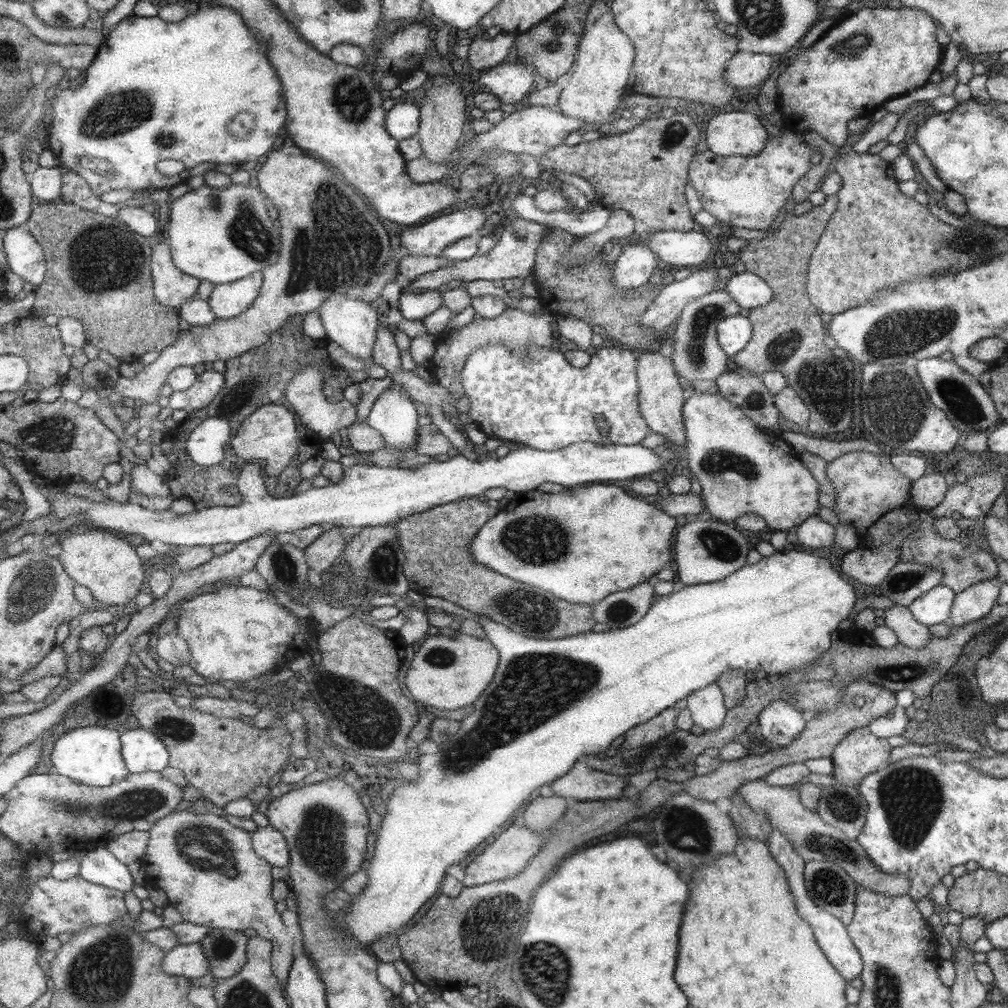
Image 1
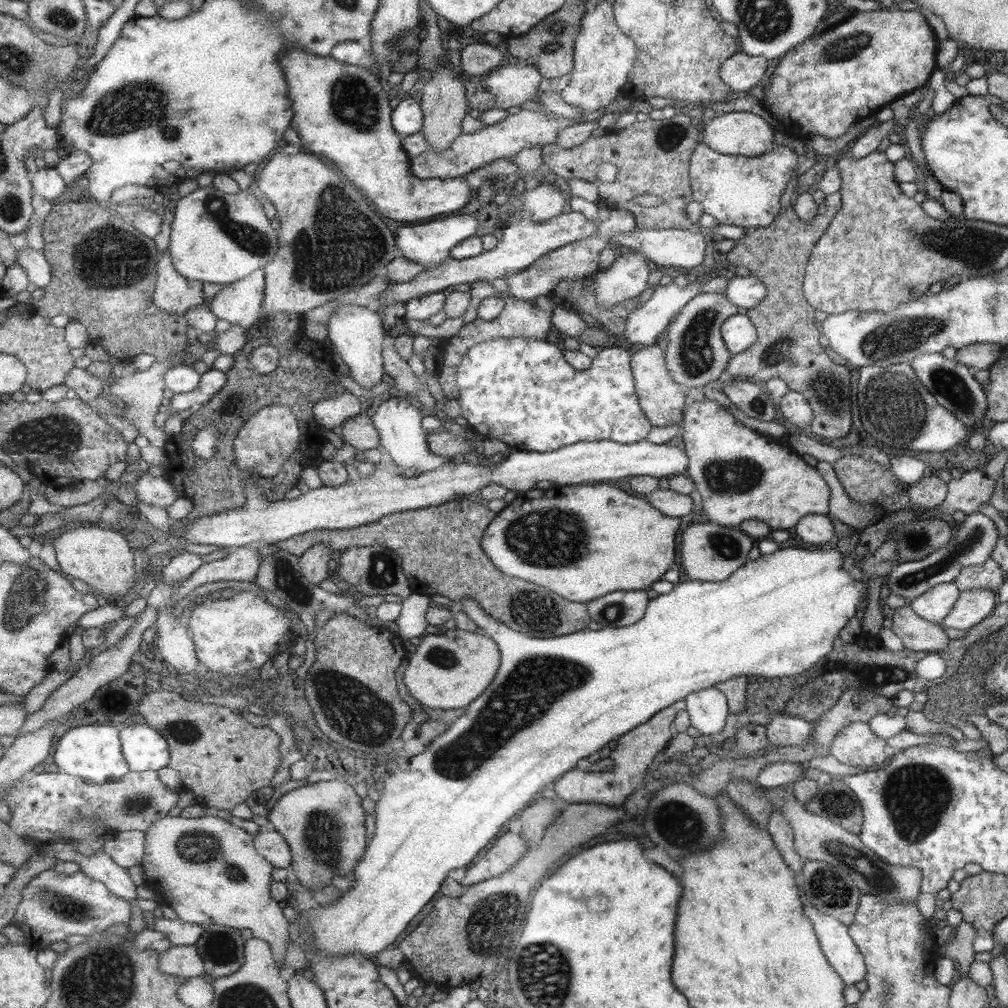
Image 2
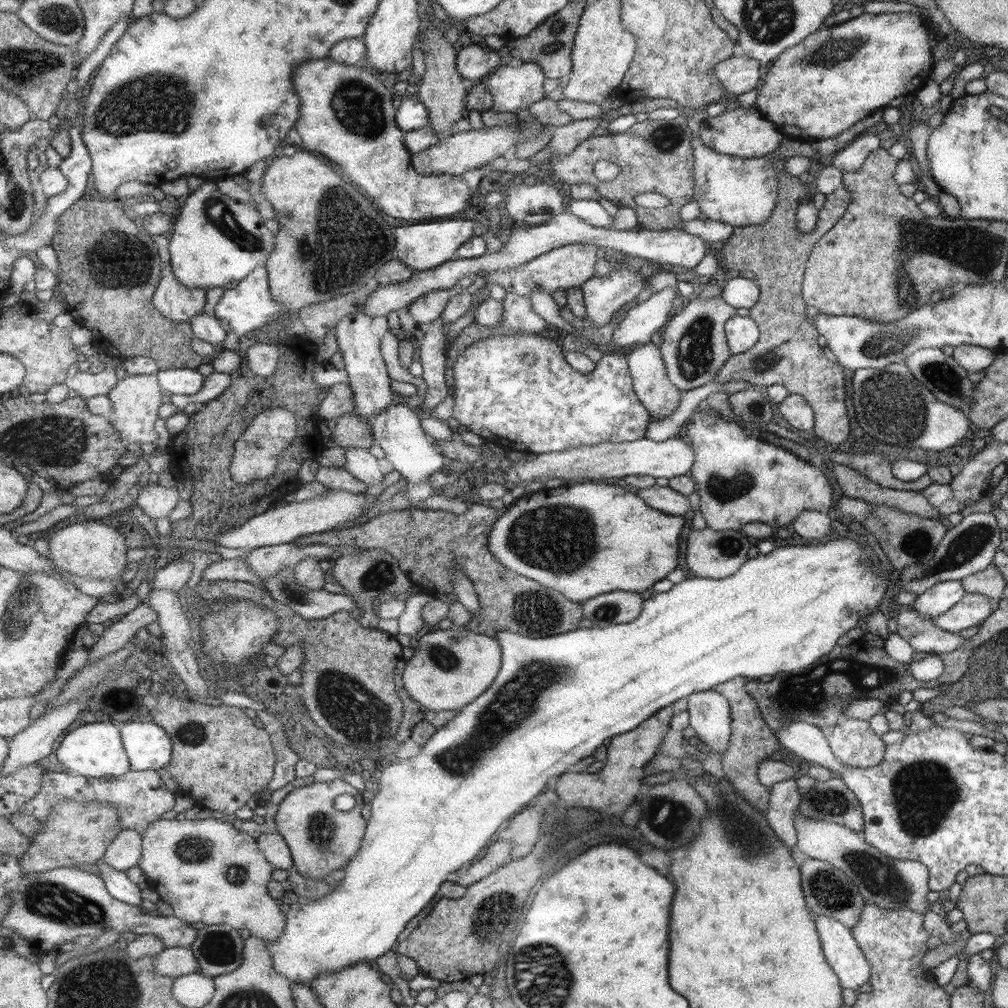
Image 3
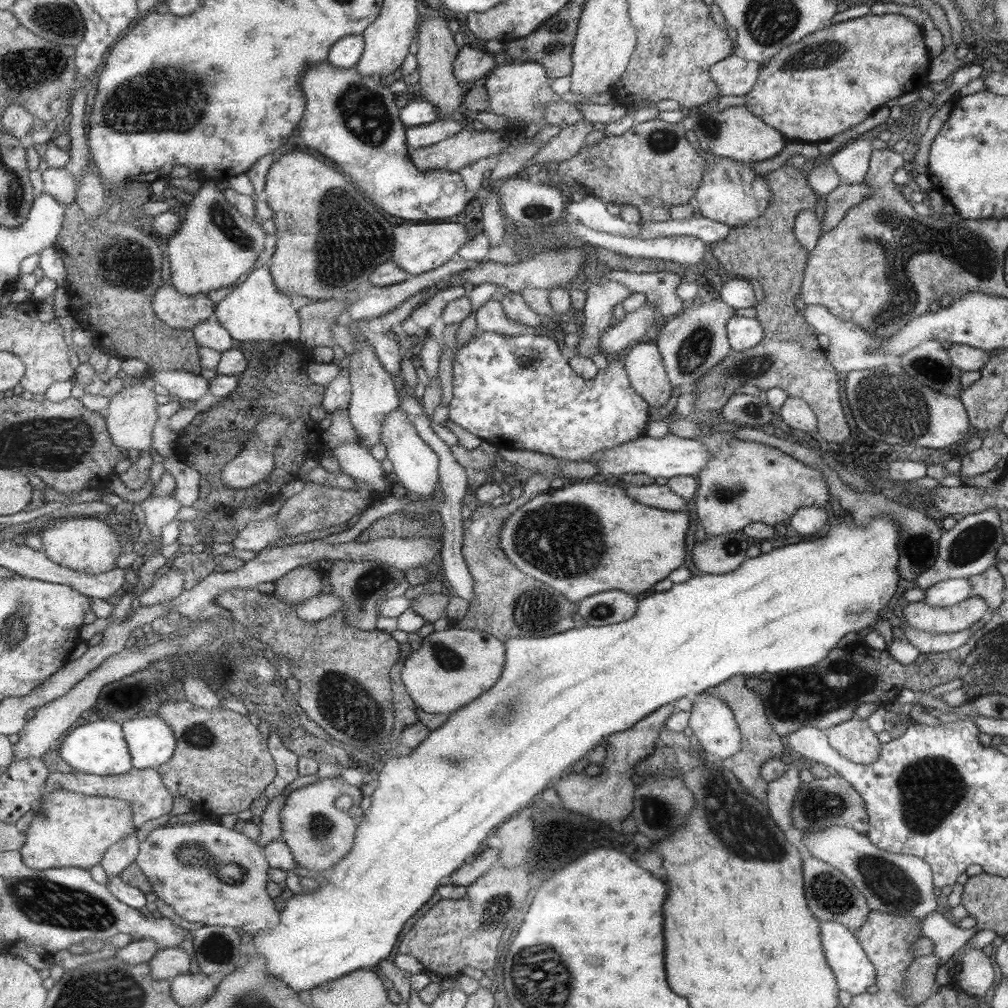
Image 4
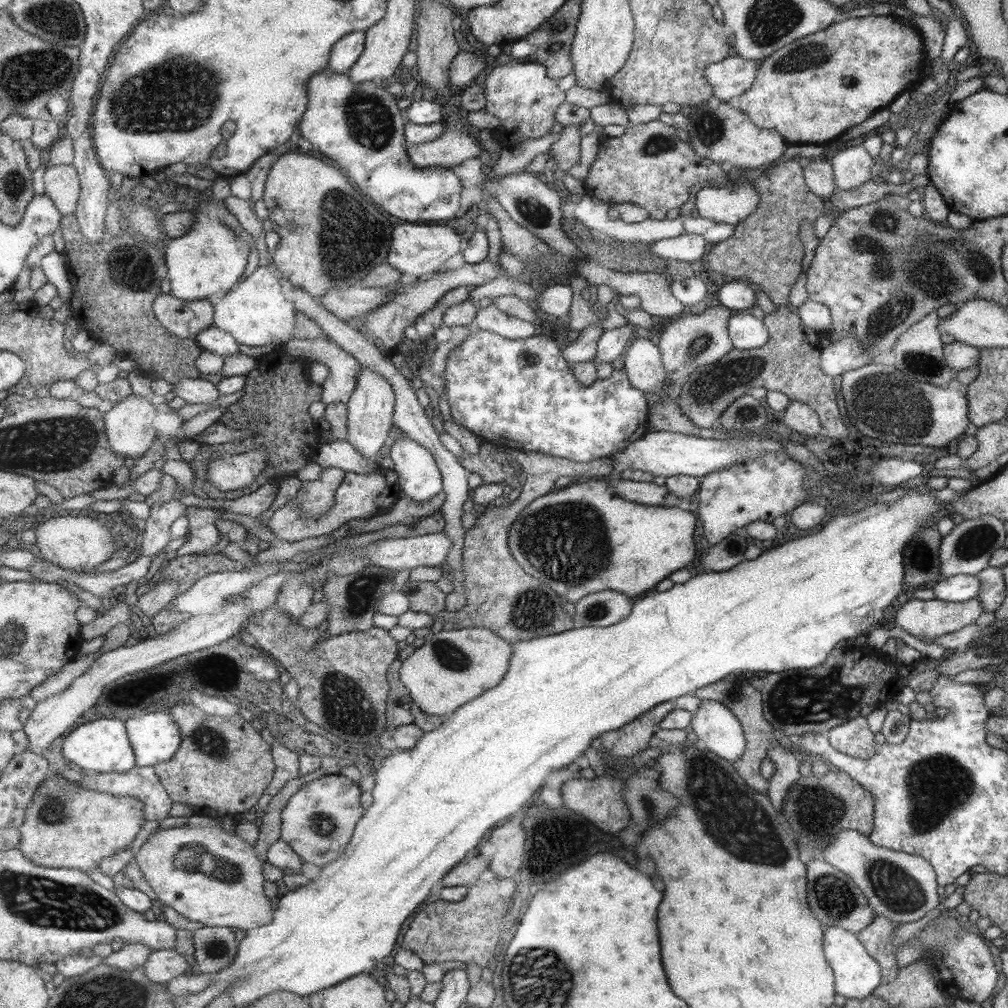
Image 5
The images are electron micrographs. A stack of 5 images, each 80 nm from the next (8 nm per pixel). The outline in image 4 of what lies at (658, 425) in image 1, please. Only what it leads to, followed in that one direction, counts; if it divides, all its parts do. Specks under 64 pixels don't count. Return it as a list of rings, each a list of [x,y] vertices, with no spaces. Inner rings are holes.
[[[637,343],[625,356],[623,362],[627,368],[628,379],[631,380],[631,386],[649,406],[653,408],[662,408],[669,400],[672,386],[668,382],[667,369],[661,364],[660,352],[653,344]]]

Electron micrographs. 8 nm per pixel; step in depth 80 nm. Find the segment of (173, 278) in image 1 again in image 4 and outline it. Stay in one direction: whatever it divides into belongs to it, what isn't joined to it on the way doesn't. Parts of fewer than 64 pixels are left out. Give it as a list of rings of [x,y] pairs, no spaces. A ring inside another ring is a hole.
[[[164,284],[154,298],[154,309],[169,326],[177,329],[191,329],[204,320],[215,317],[213,302],[205,293],[186,295],[177,287]]]

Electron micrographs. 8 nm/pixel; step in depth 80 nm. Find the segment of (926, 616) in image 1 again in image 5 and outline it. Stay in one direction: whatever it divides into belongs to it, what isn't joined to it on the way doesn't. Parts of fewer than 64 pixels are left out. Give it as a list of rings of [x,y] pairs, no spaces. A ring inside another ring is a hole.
[[[954,575],[939,579],[929,586],[935,595],[934,600],[949,603],[963,603],[976,598],[979,592],[979,581],[973,575]]]

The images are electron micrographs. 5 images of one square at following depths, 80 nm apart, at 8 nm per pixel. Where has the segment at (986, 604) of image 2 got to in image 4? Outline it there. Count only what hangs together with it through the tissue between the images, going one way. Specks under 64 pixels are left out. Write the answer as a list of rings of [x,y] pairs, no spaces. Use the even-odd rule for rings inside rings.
[[[972,596],[959,602],[958,604],[941,607],[929,607],[922,601],[909,603],[901,612],[902,616],[900,620],[903,620],[909,627],[916,628],[925,632],[932,633],[953,633],[961,630],[968,629],[972,624],[975,624],[977,620],[982,620],[981,616],[985,614],[987,606],[983,599]]]

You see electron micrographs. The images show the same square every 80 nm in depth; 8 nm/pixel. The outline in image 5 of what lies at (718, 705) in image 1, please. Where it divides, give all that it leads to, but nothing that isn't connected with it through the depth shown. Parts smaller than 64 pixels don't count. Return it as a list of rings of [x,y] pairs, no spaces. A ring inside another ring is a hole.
[[[714,700],[700,701],[691,718],[691,729],[709,752],[732,763],[744,749],[744,736],[737,718]]]

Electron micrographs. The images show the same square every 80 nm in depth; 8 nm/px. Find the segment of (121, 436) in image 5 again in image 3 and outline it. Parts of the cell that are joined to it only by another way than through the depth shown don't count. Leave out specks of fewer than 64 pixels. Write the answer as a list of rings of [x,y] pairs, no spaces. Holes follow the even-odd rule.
[[[158,370],[156,373],[150,374],[150,375],[122,375],[120,381],[117,383],[116,388],[113,388],[113,399],[112,399],[112,404],[113,408],[111,410],[111,416],[109,418],[113,420],[114,427],[122,434],[122,437],[129,443],[136,443],[136,444],[141,444],[141,443],[154,443],[157,444],[159,442],[159,434],[157,433],[157,430],[155,430],[155,422],[157,422],[157,418],[159,418],[159,408],[161,408],[161,404],[163,404],[163,396],[165,396],[165,391],[161,387],[160,384],[160,378],[157,373],[159,373]]]

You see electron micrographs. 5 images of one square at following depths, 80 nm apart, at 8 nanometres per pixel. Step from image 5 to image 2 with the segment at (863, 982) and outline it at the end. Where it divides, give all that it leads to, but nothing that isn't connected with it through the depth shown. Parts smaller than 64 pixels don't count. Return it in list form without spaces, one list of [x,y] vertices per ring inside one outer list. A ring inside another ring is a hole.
[[[803,900],[803,913],[812,921],[812,929],[824,951],[829,966],[833,967],[849,986],[865,978],[864,957],[840,920],[823,914],[807,900]]]

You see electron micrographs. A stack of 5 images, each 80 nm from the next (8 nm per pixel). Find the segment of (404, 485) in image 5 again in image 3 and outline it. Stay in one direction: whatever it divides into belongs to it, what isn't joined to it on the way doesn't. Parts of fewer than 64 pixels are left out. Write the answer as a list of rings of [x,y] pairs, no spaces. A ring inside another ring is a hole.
[[[399,401],[389,405],[378,414],[372,424],[377,444],[382,447],[385,457],[409,483],[426,481],[431,474],[443,472],[447,457],[434,445],[433,439],[421,428],[421,418],[415,409]]]

